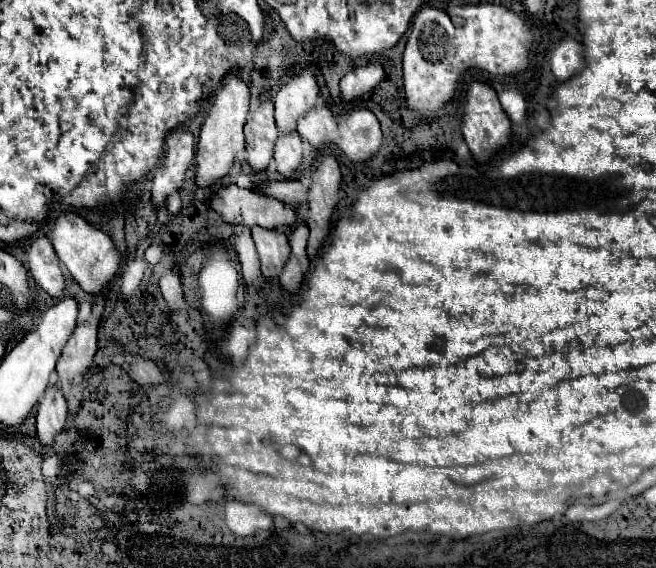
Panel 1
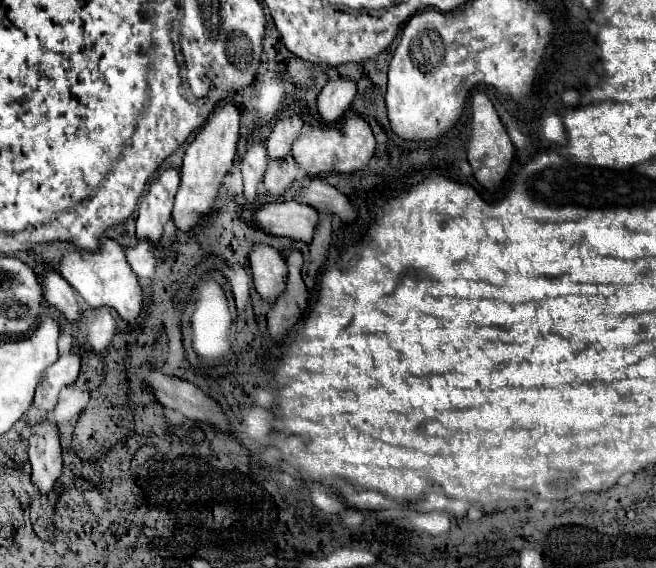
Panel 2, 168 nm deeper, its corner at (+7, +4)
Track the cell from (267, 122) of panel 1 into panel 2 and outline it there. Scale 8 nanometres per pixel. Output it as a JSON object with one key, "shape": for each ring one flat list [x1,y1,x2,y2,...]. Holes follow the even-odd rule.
{"shape":[[252,144,248,148,248,152,244,152,240,170,244,176,244,196,250,204,256,202,256,196,258,196,256,188,264,178,266,162,268,162,268,156,266,156,266,148,262,144]]}

